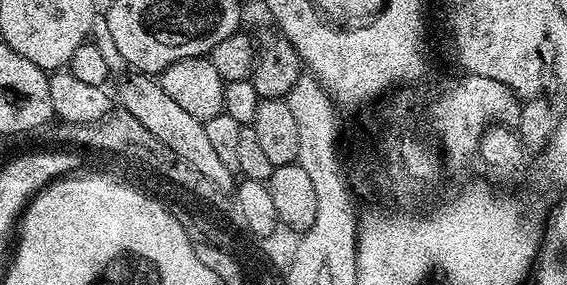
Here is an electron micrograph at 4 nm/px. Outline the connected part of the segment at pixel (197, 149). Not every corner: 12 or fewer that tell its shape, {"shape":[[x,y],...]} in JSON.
{"shape":[[131,74],[118,103],[220,191],[231,172],[158,79]]}

